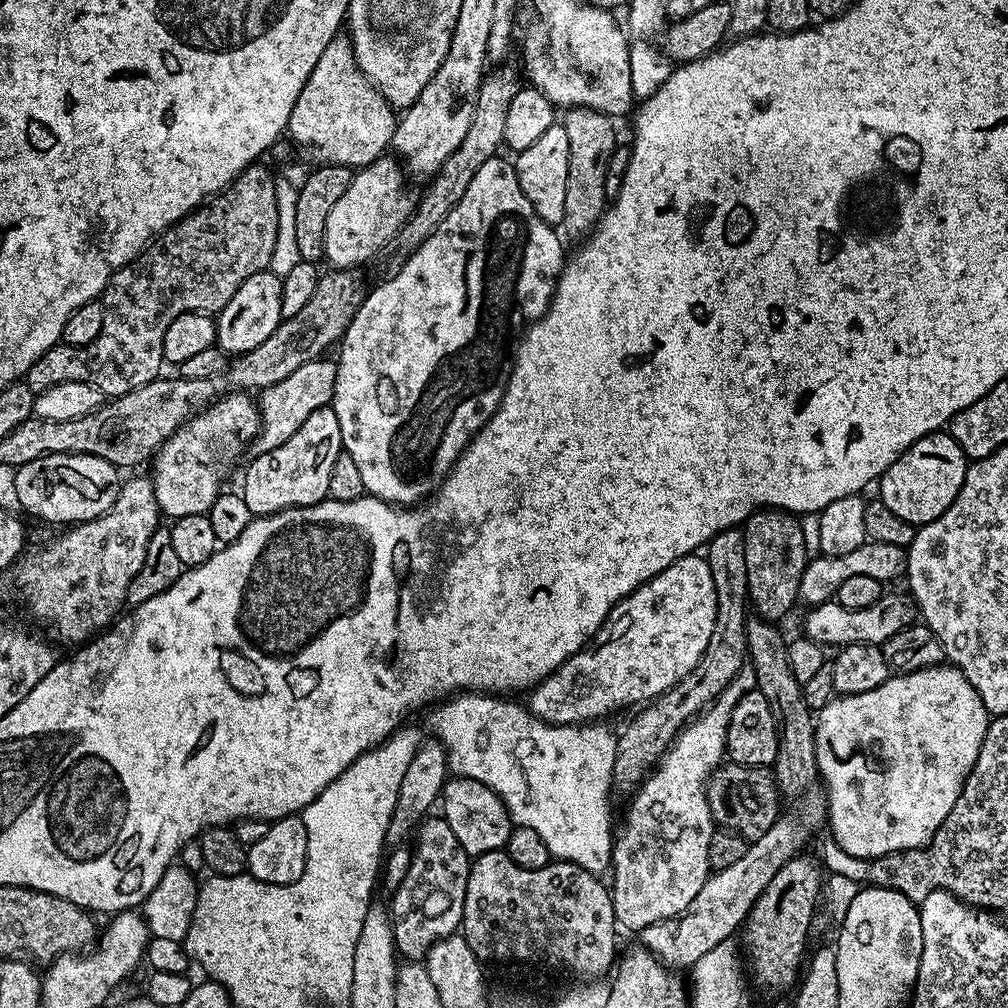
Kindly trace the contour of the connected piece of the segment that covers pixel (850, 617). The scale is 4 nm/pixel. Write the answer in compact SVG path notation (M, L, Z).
M885 591L884 596L874 606L865 606L863 610L846 610L836 599L830 599L825 604L818 604L807 609L808 617L804 620L803 635L815 642L831 646L836 644L837 649L847 644L874 644L883 646L898 630L908 628L911 624L917 623L918 609L916 601L912 599L907 591L892 592Z

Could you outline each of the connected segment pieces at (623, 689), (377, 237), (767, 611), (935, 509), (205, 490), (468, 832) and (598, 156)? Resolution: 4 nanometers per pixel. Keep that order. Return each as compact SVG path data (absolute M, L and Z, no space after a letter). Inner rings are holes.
M693 554L678 558L670 566L666 566L666 570L662 570L662 574L655 576L650 582L646 582L639 588L637 592L627 596L624 600L619 600L610 610L610 614L604 620L604 625L596 631L596 635L584 645L584 649L578 654L574 654L562 666L558 666L558 670L554 670L545 680L540 681L535 688L531 689L532 696L526 701L526 707L533 716L537 716L539 720L545 720L548 724L557 726L579 726L585 722L596 722L602 717L611 714L615 708L628 708L631 704L635 706L643 705L645 702L651 702L660 696L666 690L670 690L682 678L686 678L686 674L690 674L690 670L694 670L694 666L698 666L698 660L702 658L702 654L706 650L706 646L710 646L710 633L714 630L714 618L716 617L716 587L714 586L714 578L710 574L710 566L707 559L703 555Z
M381 158L367 164L353 175L346 194L334 202L329 217L326 218L326 238L324 239L324 260L333 269L359 269L359 264L367 262L371 256L379 257L386 242L398 234L412 214L414 196L404 189L406 172L395 159Z
M765 508L748 517L743 525L748 598L755 615L761 620L780 622L800 600L800 583L810 551L804 541L804 528L796 520L799 519L791 512Z
M947 431L932 432L918 438L918 442L911 444L884 471L878 481L878 499L906 522L917 526L929 524L951 506L954 498L958 498L958 490L962 490L969 463L962 446L958 446L958 442L954 442Z
M232 390L227 394L221 395L219 398L211 401L208 407L204 409L203 412L192 417L191 420L188 421L187 425L180 429L179 432L176 432L175 435L171 436L167 442L163 444L155 453L154 459L151 461L150 467L152 467L152 472L150 471L150 479L152 482L152 488L155 491L155 500L158 502L158 506L160 508L161 513L170 520L177 520L182 517L190 517L191 514L205 515L212 504L215 502L219 494L221 493L222 482L228 476L228 471L232 468L232 463L235 462L236 459L240 456L240 444L247 445L250 441L260 433L260 406L259 403L255 399L252 400L247 391L244 390Z
M449 779L442 793L442 808L443 804L442 817L450 824L450 829L470 857L498 852L507 845L514 827L512 816L504 805L503 798L494 790L490 790L490 786L477 780Z
M571 107L563 113L562 123L566 138L570 138L570 158L566 166L566 210L562 221L565 233L587 237L596 223L604 217L610 198L606 194L606 170L610 166L612 152L618 147L613 117L607 112L595 112L589 108Z

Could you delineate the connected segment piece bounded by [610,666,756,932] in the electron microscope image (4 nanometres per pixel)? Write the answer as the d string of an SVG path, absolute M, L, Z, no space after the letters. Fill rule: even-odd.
M746 666L710 707L684 726L667 754L631 795L622 832L613 839L610 872L614 878L610 891L615 916L623 929L639 932L654 922L680 915L707 882L710 838L714 831L708 779L725 759L726 734L734 706L746 693L755 691L756 676Z

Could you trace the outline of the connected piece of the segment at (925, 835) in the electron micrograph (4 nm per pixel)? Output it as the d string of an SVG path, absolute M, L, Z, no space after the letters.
M944 662L937 664L935 668L889 675L888 680L882 682L882 686L874 686L874 690L866 694L836 696L832 699L825 708L820 709L816 720L816 771L822 784L823 780L825 784L826 824L829 829L832 827L831 839L836 840L838 846L846 850L846 854L854 854L869 862L877 856L889 856L891 852L908 852L912 848L923 848L931 842L938 826L946 822L946 814L954 810L954 802L958 802L966 778L974 770L974 762L978 762L978 750L982 750L989 719L982 698L978 698L978 690L970 686L970 682L958 669Z

